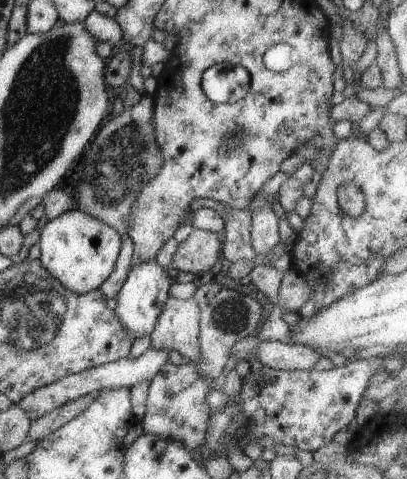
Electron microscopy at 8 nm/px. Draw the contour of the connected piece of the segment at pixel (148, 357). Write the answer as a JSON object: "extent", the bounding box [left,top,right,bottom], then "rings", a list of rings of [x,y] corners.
{"extent":[17,348,168,421],"rings":[[[149,348],[143,355],[136,358],[120,359],[119,361],[97,366],[63,379],[57,380],[45,387],[36,389],[28,393],[17,405],[30,417],[31,421],[38,420],[40,417],[52,412],[55,408],[64,406],[66,403],[75,401],[84,395],[99,392],[105,388],[128,388],[142,380],[152,380],[155,374],[165,365],[168,360],[167,350],[153,350]]]}

